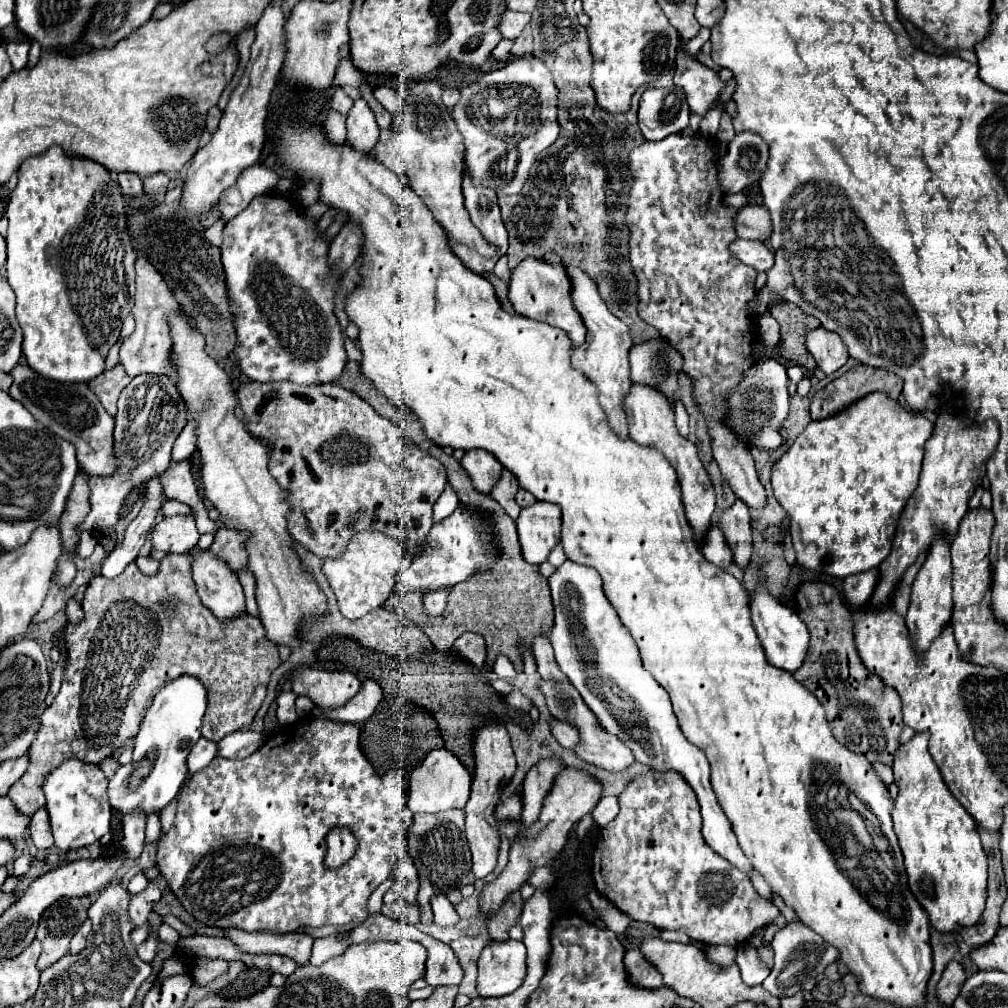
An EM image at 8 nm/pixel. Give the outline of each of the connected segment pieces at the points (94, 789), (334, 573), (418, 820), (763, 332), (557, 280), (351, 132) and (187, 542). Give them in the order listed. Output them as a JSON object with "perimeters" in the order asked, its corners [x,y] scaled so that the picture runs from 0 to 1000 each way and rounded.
{"perimeters":[[[[73,752],[62,756],[46,770],[42,786],[46,790],[46,806],[50,810],[54,839],[60,845],[69,845],[89,839],[105,825],[109,825],[111,802],[105,792],[105,780],[107,774],[97,758],[87,758]]],[[[357,528],[347,536],[345,546],[337,554],[321,554],[319,556],[321,569],[325,571],[325,577],[335,593],[337,607],[343,613],[359,613],[367,605],[381,599],[381,595],[387,591],[387,585],[391,581],[393,569],[407,562],[407,540],[403,536],[391,536],[379,528]]],[[[442,804],[438,808],[413,808],[411,817],[405,827],[405,845],[409,855],[417,867],[417,885],[415,885],[415,901],[421,913],[429,913],[427,891],[431,887],[444,887],[452,883],[458,871],[466,865],[466,843],[462,835],[460,819],[460,804]]],[[[764,310],[756,312],[756,315],[752,315],[752,329],[760,343],[770,343],[774,339],[774,323]]],[[[532,256],[518,258],[510,266],[510,270],[506,274],[504,298],[506,298],[506,302],[510,304],[510,308],[514,312],[530,315],[534,319],[542,319],[546,323],[558,325],[565,333],[569,343],[575,343],[579,339],[581,327],[579,327],[575,312],[567,304],[567,298],[565,298],[565,278],[563,278],[562,266],[558,262],[544,262],[544,260],[532,258]]],[[[359,97],[351,101],[351,107],[347,109],[345,119],[343,119],[343,127],[345,127],[343,143],[351,147],[353,151],[365,153],[375,143],[377,127],[373,123],[369,107]]],[[[167,512],[151,524],[151,546],[159,548],[183,548],[196,538],[198,529],[194,526],[192,514]]]]}

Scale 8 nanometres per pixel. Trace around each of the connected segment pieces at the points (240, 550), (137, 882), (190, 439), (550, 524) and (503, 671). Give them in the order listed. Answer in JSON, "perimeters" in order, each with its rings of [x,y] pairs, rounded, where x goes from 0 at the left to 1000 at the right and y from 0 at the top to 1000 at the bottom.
{"perimeters":[[[[218,524],[212,536],[212,548],[216,548],[216,552],[222,552],[222,556],[228,560],[230,565],[236,565],[246,560],[246,552],[244,552],[242,538],[240,538],[240,528],[232,530],[230,526]]],[[[137,866],[133,872],[130,872],[127,877],[127,885],[129,887],[136,887],[143,883],[147,879],[147,873],[143,869],[143,866]]],[[[187,417],[185,425],[177,433],[173,446],[171,446],[171,456],[185,456],[188,450],[194,446],[194,429],[192,429],[192,417]]],[[[532,498],[518,504],[512,522],[522,558],[538,560],[544,556],[544,550],[556,538],[556,520],[556,504],[552,500]]],[[[494,649],[494,653],[492,653],[492,657],[490,657],[490,663],[488,663],[494,671],[498,671],[498,673],[506,673],[506,671],[510,671],[512,669],[512,665],[510,665],[510,661],[506,659],[506,655],[500,651],[500,649]]]]}

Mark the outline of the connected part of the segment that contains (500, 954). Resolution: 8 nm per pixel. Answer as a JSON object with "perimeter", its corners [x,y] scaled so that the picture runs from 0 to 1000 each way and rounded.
{"perimeter":[[[502,933],[502,935],[486,935],[474,952],[474,986],[476,988],[500,988],[518,978],[518,970],[522,968],[522,940],[518,935]]]}

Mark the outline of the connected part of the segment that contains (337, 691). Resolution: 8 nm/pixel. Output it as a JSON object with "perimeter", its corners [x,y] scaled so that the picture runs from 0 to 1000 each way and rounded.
{"perimeter":[[[298,661],[290,673],[290,685],[306,690],[317,702],[335,702],[351,692],[359,677],[347,667],[325,667]]]}

